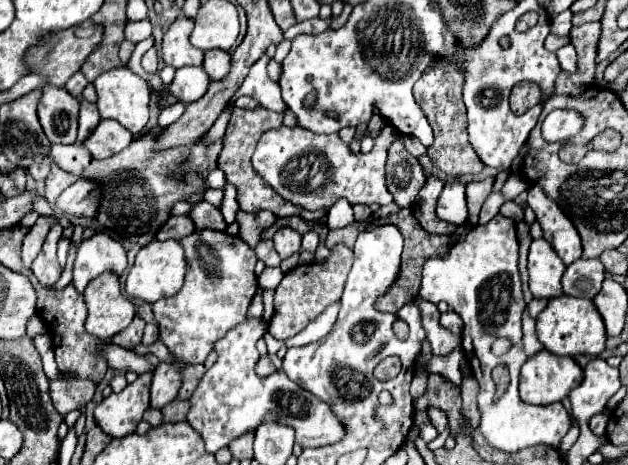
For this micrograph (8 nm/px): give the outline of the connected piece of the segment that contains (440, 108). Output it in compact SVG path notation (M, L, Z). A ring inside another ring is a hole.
M436 60L414 84L414 98L420 104L424 112L428 112L428 122L434 130L434 144L428 148L428 156L436 164L438 170L462 176L462 174L478 174L484 164L468 144L468 132L466 132L466 108L462 102L462 82L464 74L456 70L452 64Z

